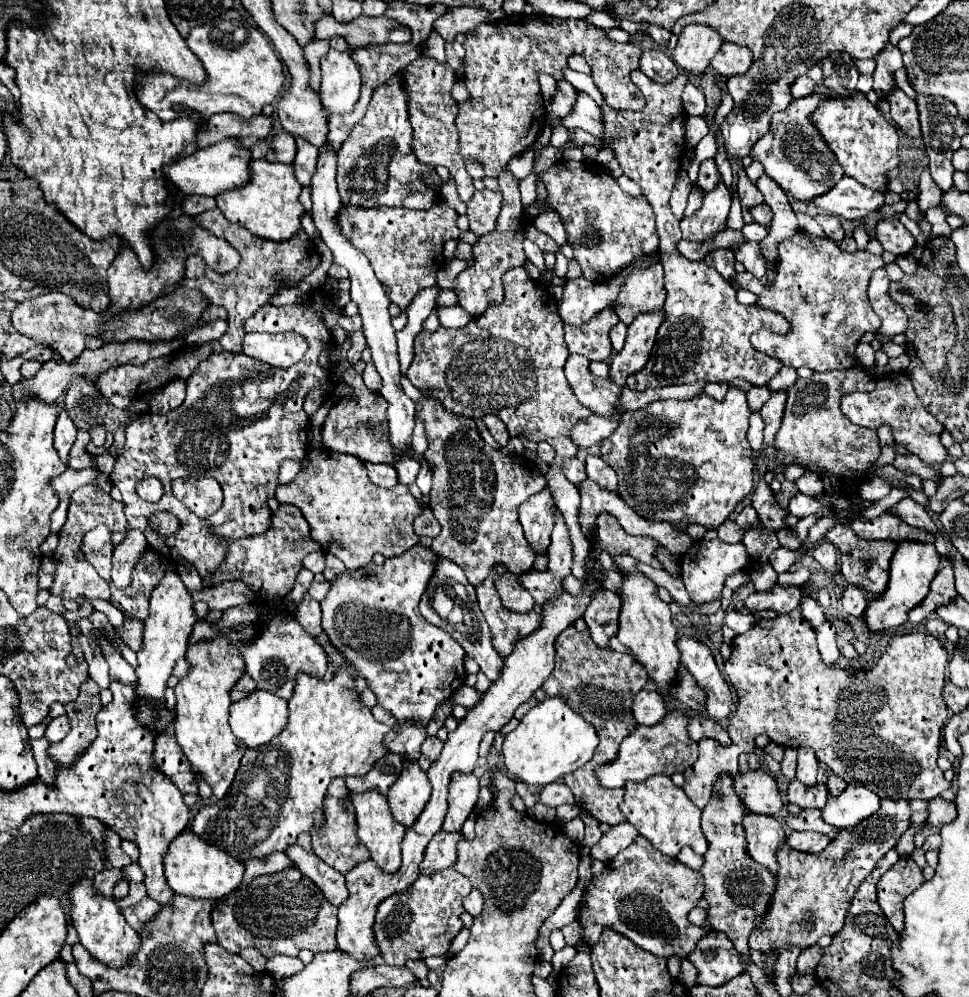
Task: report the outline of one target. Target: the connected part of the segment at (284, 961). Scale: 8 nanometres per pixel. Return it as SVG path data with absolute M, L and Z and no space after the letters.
M277 954L277 956L269 958L269 974L273 976L273 980L293 976L293 974L301 972L303 966L305 964L299 958L291 958L291 956L283 956L283 954Z

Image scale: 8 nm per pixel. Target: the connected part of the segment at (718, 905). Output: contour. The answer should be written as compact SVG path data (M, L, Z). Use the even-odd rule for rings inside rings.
M723 774L721 780L717 780L713 792L723 794L723 800L713 798L701 814L701 830L709 842L705 864L701 868L701 874L705 878L703 898L709 902L707 914L713 930L725 932L729 940L735 944L735 948L743 956L749 956L749 934L755 926L755 918L761 916L769 906L771 892L775 888L775 876L767 872L765 866L749 858L749 854L745 852L745 834L741 820L747 814L747 810L739 802L739 796L733 788L733 780L727 774Z

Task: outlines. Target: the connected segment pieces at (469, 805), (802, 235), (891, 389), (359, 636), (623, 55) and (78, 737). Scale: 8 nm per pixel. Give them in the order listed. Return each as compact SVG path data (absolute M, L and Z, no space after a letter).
M453 772L451 774L449 810L447 810L445 824L443 824L445 832L461 830L463 822L473 812L473 806L477 802L477 794L479 794L479 778L473 772L469 772L469 774Z
M797 232L793 238L781 242L777 252L779 252L779 258L775 262L777 276L771 284L765 284L757 292L757 296L759 296L759 300L763 300L763 304L767 304L765 306L767 310L779 312L781 316L785 316L791 322L791 332L781 336L771 330L761 330L751 336L751 344L759 352L765 352L767 356L777 358L783 366L791 366L791 368L807 366L817 372L827 372L827 370L845 370L845 368L855 366L857 364L857 360L855 360L857 342L861 340L861 336L865 332L879 332L879 326L881 326L879 316L873 312L873 308L869 304L867 284L869 284L871 272L875 268L885 266L883 258L869 254L869 252L861 252L861 250L855 254L843 252L827 238L811 236L807 232Z
M887 374L877 380L877 388L867 394L849 392L841 398L843 414L857 426L865 426L877 430L887 424L893 428L895 444L903 446L907 452L919 456L927 466L941 466L947 460L947 448L941 444L939 436L943 432L941 424L929 414L919 396L915 394L911 380L907 374Z
M417 546L401 556L387 558L381 566L369 564L353 572L347 570L333 580L329 594L321 602L323 630L329 640L355 666L357 674L367 680L369 688L377 694L377 704L387 708L399 724L427 724L433 718L435 708L451 698L467 678L463 668L465 654L461 652L461 646L445 630L427 624L417 610L425 584L433 574L433 560L435 552L431 548Z
M527 14L525 16L509 16L499 22L481 24L467 32L465 40L465 86L469 90L469 100L459 104L459 114L455 118L455 126L459 130L459 148L463 158L475 158L483 164L485 176L497 178L497 174L507 166L507 162L525 152L537 140L539 130L545 126L547 112L545 104L541 104L539 92L539 74L547 72L555 80L561 80L561 72L567 68L567 58L579 54L591 66L591 78L595 86L605 96L605 102L613 110L641 110L645 106L645 98L641 90L631 82L631 72L639 68L639 58L642 51L629 42L629 44L615 44L611 42L605 32L585 20L561 20L541 14Z
M89 678L81 684L77 700L65 706L71 732L57 744L49 744L47 754L57 766L71 766L79 760L81 752L97 738L95 716L103 708L99 698L101 688Z

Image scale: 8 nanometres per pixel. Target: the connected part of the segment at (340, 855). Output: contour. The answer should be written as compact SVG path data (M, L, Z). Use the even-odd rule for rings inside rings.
M345 778L331 780L327 796L325 796L323 812L325 812L325 824L311 830L311 838L313 838L311 840L311 848L313 848L313 852L321 860L325 860L329 866L339 870L341 874L347 874L357 864L367 862L371 856L369 856L369 850L361 844L361 840L357 836L355 810L353 810L353 804L351 804L351 792L349 792L349 788L345 784Z

